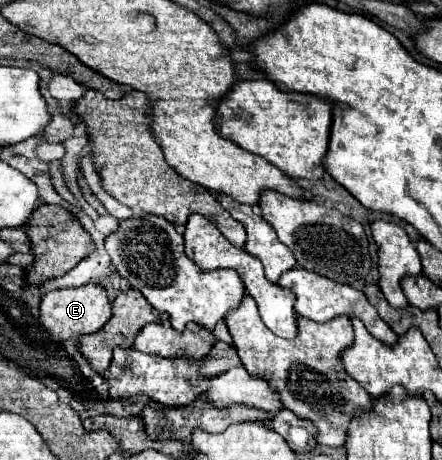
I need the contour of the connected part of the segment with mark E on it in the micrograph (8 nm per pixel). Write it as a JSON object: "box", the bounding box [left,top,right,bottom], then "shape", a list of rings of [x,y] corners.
{"box":[40,284,110,340],"shape":[[[84,284],[44,294],[40,304],[40,322],[54,340],[78,340],[84,334],[100,330],[110,320],[110,302],[102,284]]]}

